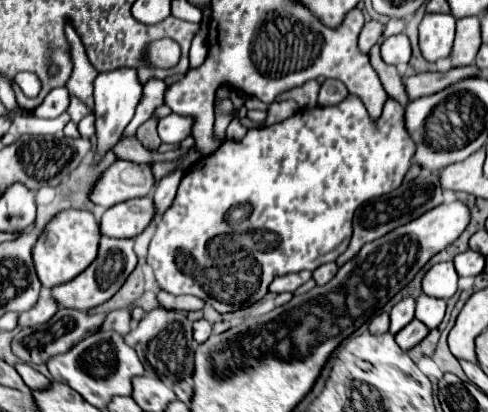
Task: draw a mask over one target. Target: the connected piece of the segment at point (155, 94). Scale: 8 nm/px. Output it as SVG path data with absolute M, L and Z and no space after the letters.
M150 78L146 84L144 84L144 94L142 94L142 100L136 108L136 114L134 118L130 120L130 124L126 126L124 130L124 136L134 136L138 126L144 124L150 114L154 112L154 108L158 108L162 104L162 96L164 96L164 90L167 89L166 82L164 80L158 80L158 78Z

